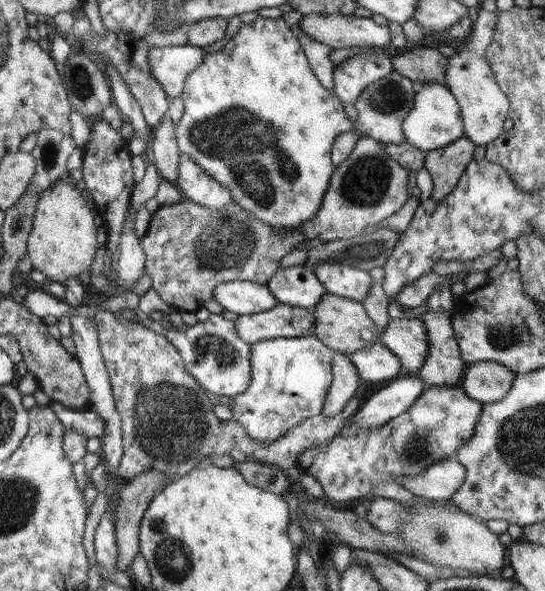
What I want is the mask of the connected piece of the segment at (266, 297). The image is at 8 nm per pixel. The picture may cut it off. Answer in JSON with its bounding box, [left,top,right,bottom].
[211,280,280,316]

